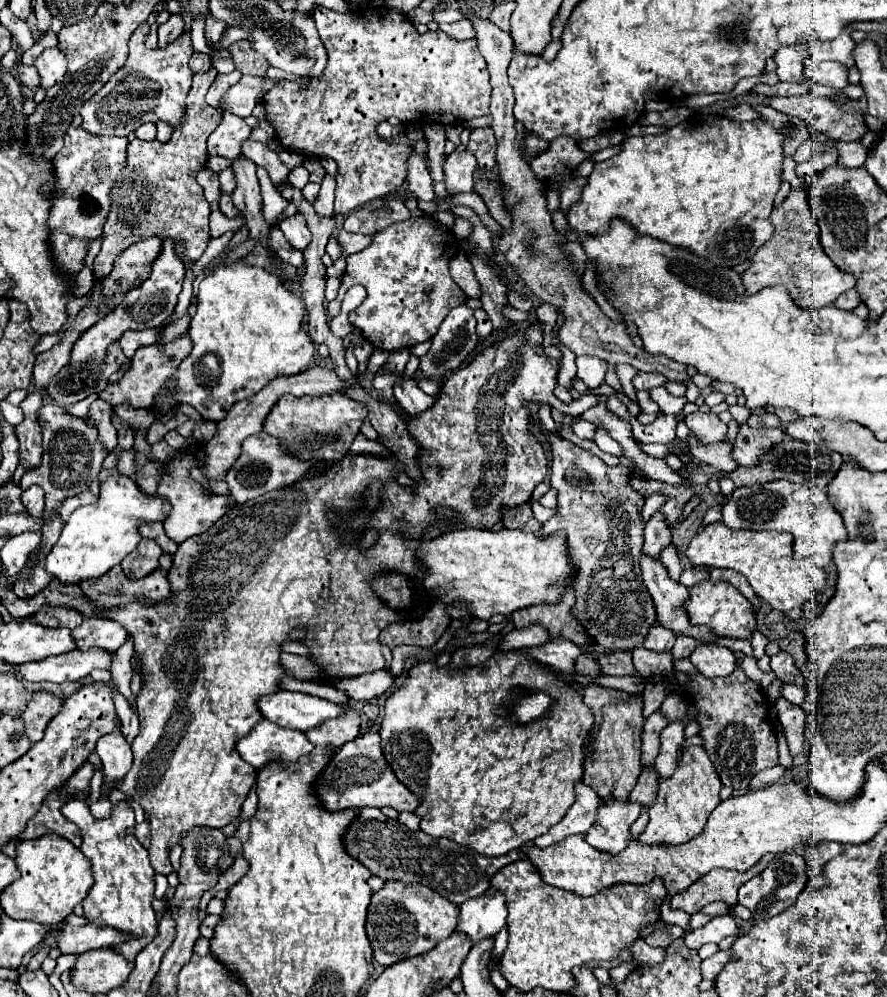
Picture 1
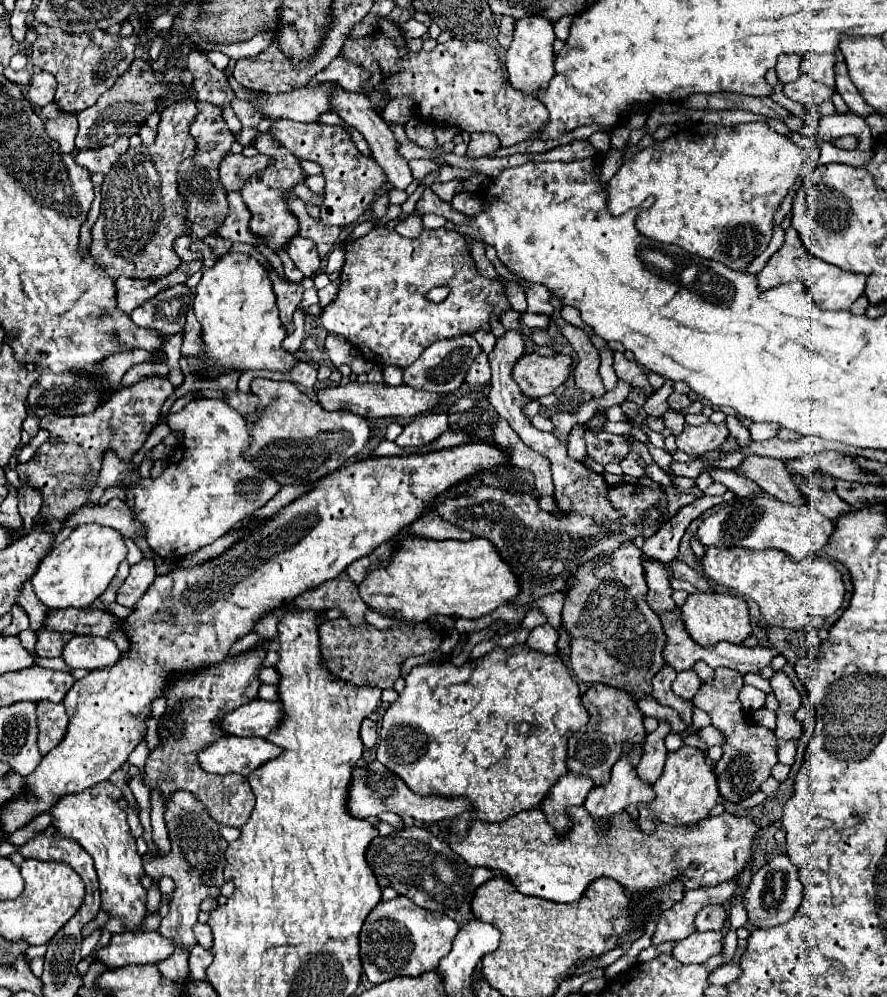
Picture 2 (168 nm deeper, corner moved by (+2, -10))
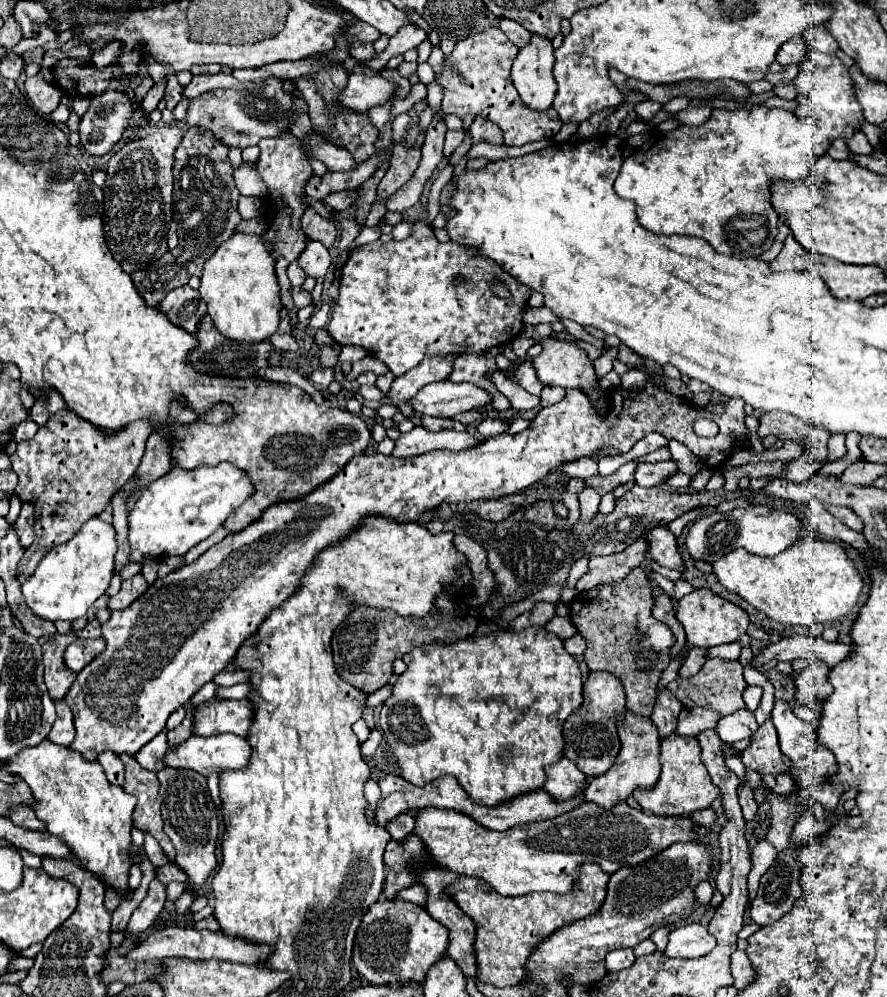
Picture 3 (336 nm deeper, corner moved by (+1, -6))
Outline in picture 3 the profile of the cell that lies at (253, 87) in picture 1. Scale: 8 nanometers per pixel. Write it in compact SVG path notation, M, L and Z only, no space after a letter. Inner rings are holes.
M352 73L348 77L348 89L340 95L340 105L348 105L348 109L368 111L372 107L380 107L388 103L398 91L398 85L384 79L382 75L364 75Z

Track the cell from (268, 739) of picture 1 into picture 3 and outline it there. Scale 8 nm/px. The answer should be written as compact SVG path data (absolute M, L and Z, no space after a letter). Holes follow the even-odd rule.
M192 735L188 737L186 741L182 741L180 745L168 745L166 749L166 755L162 757L164 765L168 767L184 767L184 769L192 769L192 771L198 771L202 775L210 775L210 773L222 773L224 769L242 769L248 759L250 759L250 745L246 739L242 737L236 737L236 735L210 735L210 737L198 737L198 735Z

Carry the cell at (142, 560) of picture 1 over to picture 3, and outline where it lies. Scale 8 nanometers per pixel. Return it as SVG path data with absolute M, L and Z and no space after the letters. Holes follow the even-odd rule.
M142 573L134 575L132 579L126 579L122 581L122 589L108 599L108 609L114 611L114 609L126 609L128 605L132 605L140 595L144 595L144 591L148 589L148 583L146 579L142 577Z

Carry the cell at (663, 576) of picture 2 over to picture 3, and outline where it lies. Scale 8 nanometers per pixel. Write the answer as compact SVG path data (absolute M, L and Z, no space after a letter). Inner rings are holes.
M668 595L656 597L652 615L654 615L654 619L658 619L660 623L666 623L666 625L672 629L672 633L674 633L674 637L676 637L676 643L674 643L672 649L670 649L670 657L672 657L672 659L674 659L674 657L680 657L680 655L684 653L684 647L686 647L686 633L684 633L682 625L680 625L680 623L676 621L676 617L674 617L674 607L672 607L672 601L670 601Z

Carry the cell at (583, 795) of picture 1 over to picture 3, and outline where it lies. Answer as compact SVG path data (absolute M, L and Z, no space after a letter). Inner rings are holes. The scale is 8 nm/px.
M562 757L558 763L550 765L546 769L546 783L544 789L556 799L556 801L564 801L570 797L576 797L582 787L586 785L588 777L584 773L580 773L580 769L566 757Z

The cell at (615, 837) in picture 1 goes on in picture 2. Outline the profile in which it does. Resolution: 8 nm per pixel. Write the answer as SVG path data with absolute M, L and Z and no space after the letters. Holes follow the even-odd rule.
M627 757L619 759L619 763L613 765L611 781L601 787L593 787L583 807L589 811L589 815L597 821L599 829L603 829L607 823L607 817L613 817L621 811L625 811L629 805L639 803L651 803L655 793L651 793L651 785L643 783L633 765Z

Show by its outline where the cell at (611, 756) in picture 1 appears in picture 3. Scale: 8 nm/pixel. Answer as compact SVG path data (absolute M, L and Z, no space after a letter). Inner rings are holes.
M590 671L584 683L584 703L576 713L564 721L564 757L574 761L586 777L598 777L606 773L618 755L620 739L616 733L616 715L626 709L626 695L622 683L606 671Z

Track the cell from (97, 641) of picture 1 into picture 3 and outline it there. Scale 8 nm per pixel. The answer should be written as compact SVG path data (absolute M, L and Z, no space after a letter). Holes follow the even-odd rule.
M76 639L64 651L64 665L78 673L88 661L92 661L104 649L104 639Z

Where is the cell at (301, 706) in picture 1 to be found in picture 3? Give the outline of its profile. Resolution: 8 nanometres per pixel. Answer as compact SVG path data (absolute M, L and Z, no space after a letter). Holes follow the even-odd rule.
M210 699L208 703L194 709L194 733L196 735L234 733L246 737L252 717L254 709L248 699L240 701Z

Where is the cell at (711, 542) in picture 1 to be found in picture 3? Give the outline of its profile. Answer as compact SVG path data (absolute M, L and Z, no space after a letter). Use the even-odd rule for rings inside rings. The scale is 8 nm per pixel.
M820 535L804 537L774 557L760 557L736 549L712 567L714 575L728 591L740 595L772 621L786 625L810 627L840 619L850 613L864 587L856 565L846 555L846 547Z

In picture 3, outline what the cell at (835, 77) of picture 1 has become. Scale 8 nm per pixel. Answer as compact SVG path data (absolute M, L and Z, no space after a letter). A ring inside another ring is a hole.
M810 25L804 33L804 39L806 39L806 45L810 49L816 49L820 53L828 53L828 55L834 55L838 51L838 45L834 41L834 37L830 35L828 29L824 27L816 27L816 25Z

